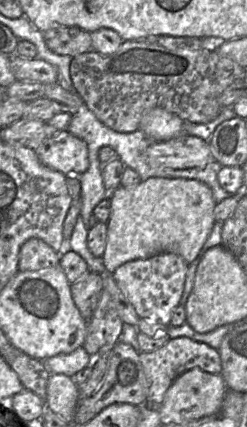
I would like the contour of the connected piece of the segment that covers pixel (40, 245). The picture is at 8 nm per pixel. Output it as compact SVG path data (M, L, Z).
M38 238L28 239L20 248L18 271L38 271L59 263L59 253Z

